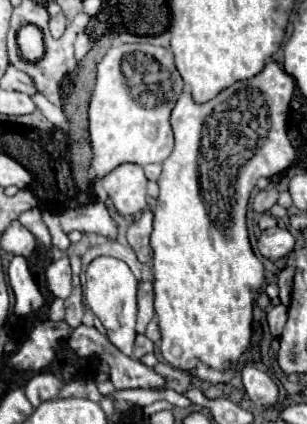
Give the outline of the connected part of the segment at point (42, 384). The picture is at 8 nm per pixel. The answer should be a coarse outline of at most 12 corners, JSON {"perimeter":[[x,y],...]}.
{"perimeter":[[51,372],[35,374],[25,396],[31,406],[57,398],[63,382]]}

